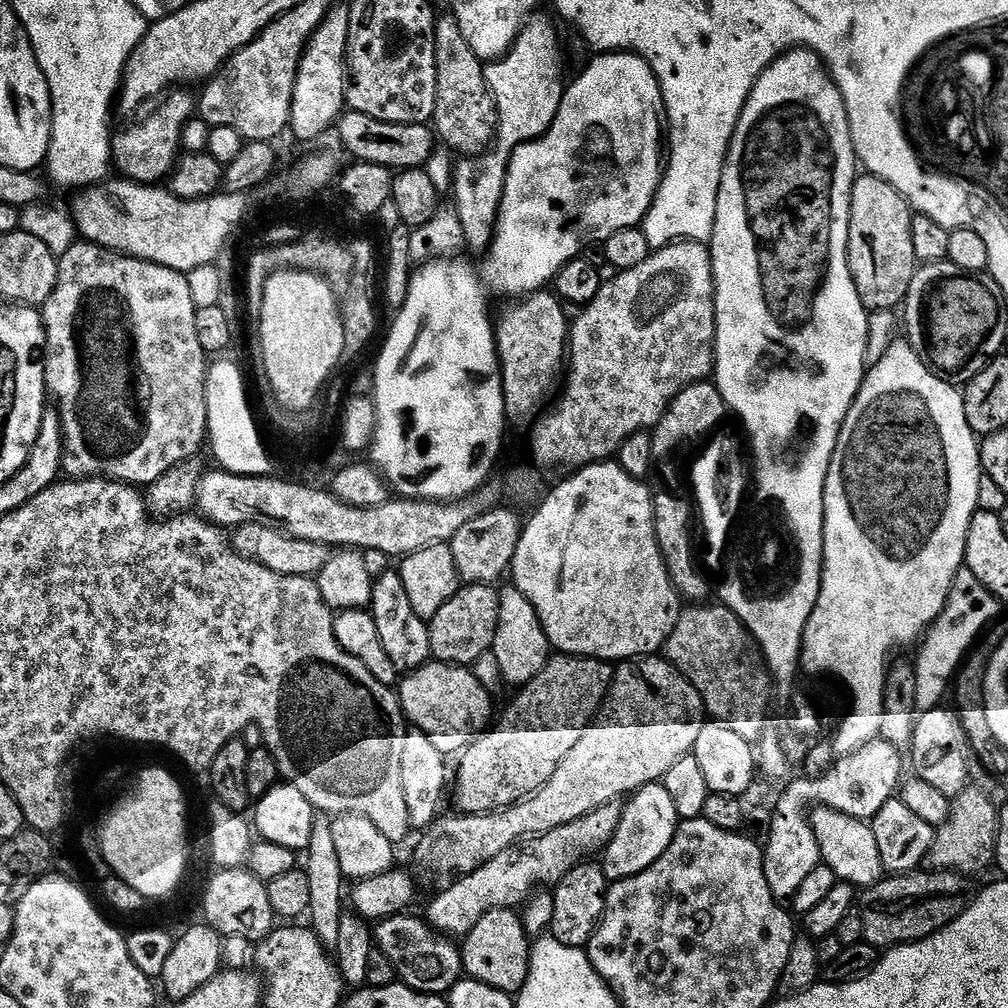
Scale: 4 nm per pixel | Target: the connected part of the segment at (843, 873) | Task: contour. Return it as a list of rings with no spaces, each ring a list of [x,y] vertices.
[[[829,806],[815,807],[810,812],[811,828],[823,863],[836,875],[837,881],[867,890],[885,875],[871,827],[863,819],[839,812]]]

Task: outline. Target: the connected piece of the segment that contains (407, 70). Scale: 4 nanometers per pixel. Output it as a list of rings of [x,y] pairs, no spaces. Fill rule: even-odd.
[[[354,30],[354,38],[348,38],[347,54],[358,54],[354,58],[354,88],[347,88],[346,104],[351,111],[361,112],[382,123],[425,124],[433,119],[436,113],[436,41],[431,40],[426,46],[418,46],[410,54],[400,56],[378,56],[370,48],[362,48],[360,36]],[[402,110],[428,110],[428,112],[402,112]]]

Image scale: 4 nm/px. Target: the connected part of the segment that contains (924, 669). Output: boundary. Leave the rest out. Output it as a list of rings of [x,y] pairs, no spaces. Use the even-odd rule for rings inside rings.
[[[970,574],[959,577],[958,589],[955,589],[943,608],[942,614],[935,620],[917,647],[918,654],[914,659],[915,698],[914,707],[917,713],[931,712],[941,705],[941,700],[947,686],[951,685],[957,675],[965,656],[971,651],[974,640],[978,640],[983,630],[996,618],[1000,610],[999,600],[984,588],[975,587],[975,580]]]

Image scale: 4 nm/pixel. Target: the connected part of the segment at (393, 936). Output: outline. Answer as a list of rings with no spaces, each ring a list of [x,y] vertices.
[[[399,914],[380,920],[375,925],[375,943],[393,965],[401,969],[404,967],[408,971],[407,979],[416,991],[447,993],[462,976],[461,949],[456,944],[452,945],[453,941],[447,935],[437,934],[426,919],[410,915],[412,914]]]

